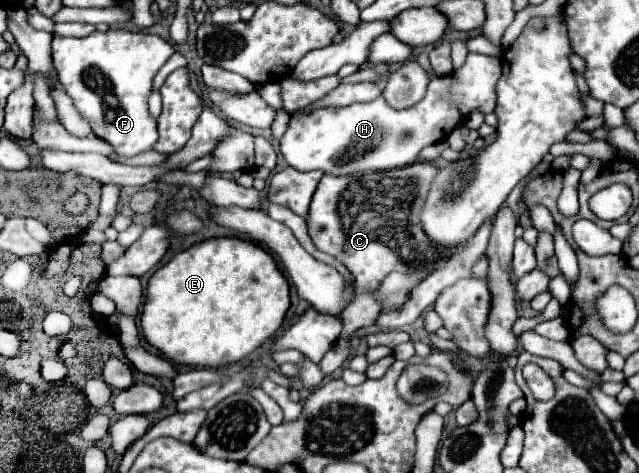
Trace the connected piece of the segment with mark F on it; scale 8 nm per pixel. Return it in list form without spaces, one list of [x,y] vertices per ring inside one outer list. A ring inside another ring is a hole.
[[[116,29],[106,33],[94,31],[82,39],[54,35],[52,53],[62,87],[100,139],[118,151],[122,149],[118,153],[122,157],[154,149],[158,131],[156,121],[148,115],[148,97],[154,75],[174,53],[170,43],[158,35]]]

